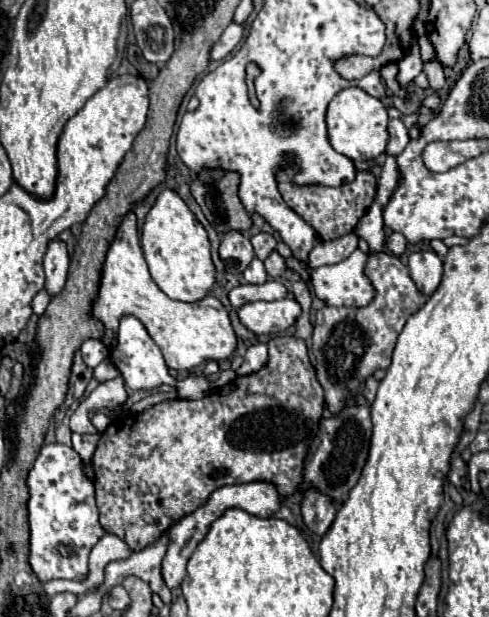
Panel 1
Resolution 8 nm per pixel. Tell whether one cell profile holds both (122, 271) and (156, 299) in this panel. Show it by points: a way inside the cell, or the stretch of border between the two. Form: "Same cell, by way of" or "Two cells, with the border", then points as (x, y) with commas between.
Same cell, by way of (132, 281)

